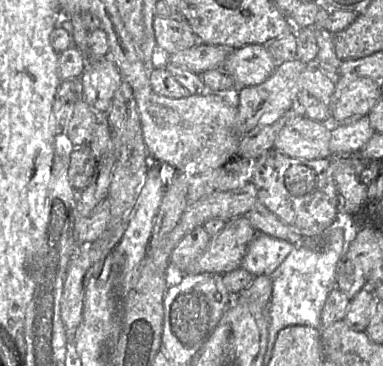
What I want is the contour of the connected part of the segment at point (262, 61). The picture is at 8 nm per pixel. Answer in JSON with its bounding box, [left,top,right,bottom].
[222,44,277,89]

